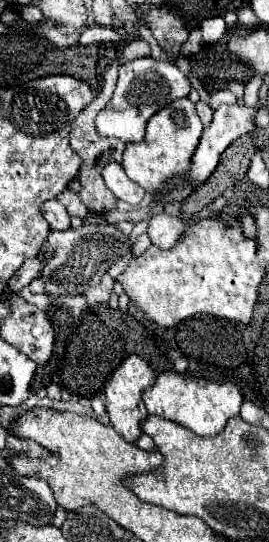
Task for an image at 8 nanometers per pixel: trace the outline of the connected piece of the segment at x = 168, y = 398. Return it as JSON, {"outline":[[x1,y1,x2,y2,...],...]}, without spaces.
{"outline":[[174,371,160,373,152,387,144,391,144,403,150,415,160,415,164,419,172,419,196,435,216,435,224,429,226,421,240,413,242,393,234,383,214,383,200,377,186,377]]}

